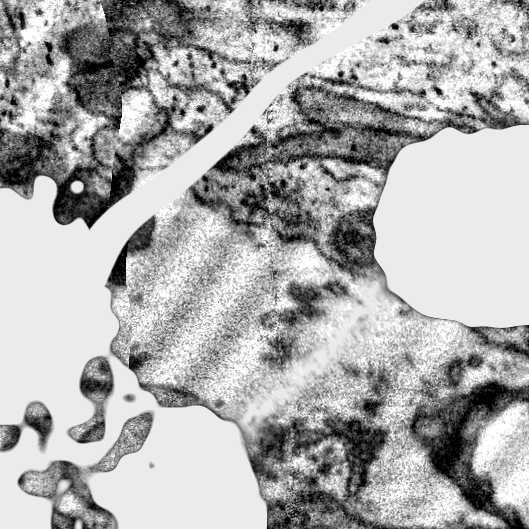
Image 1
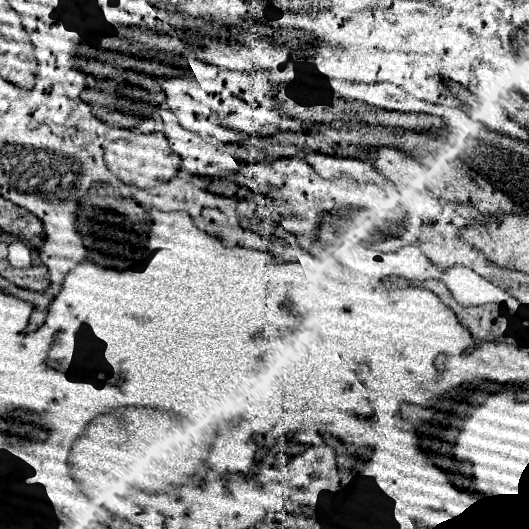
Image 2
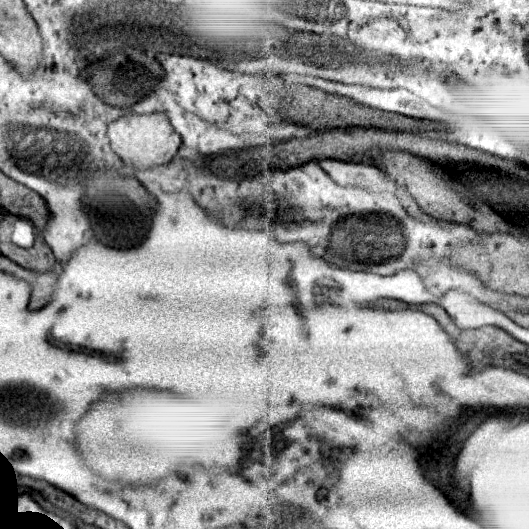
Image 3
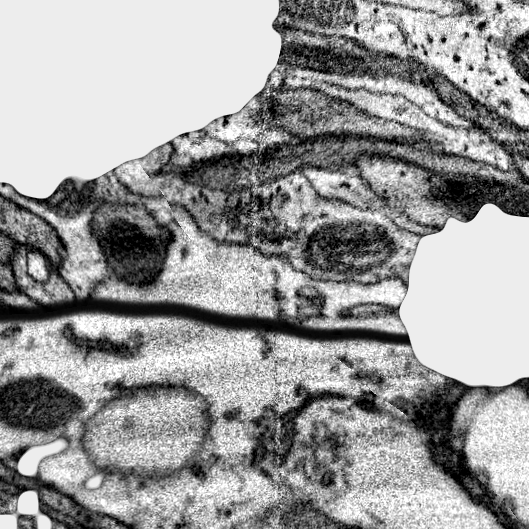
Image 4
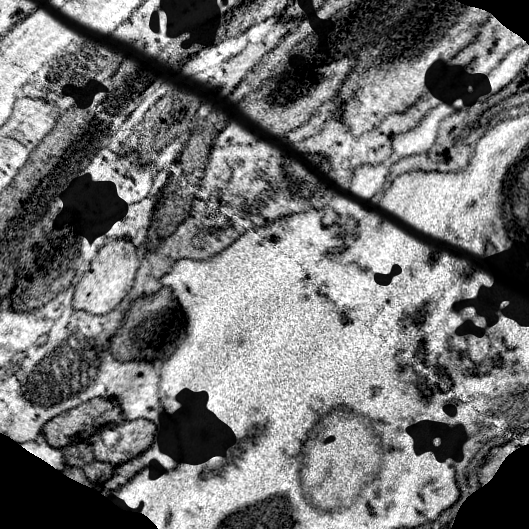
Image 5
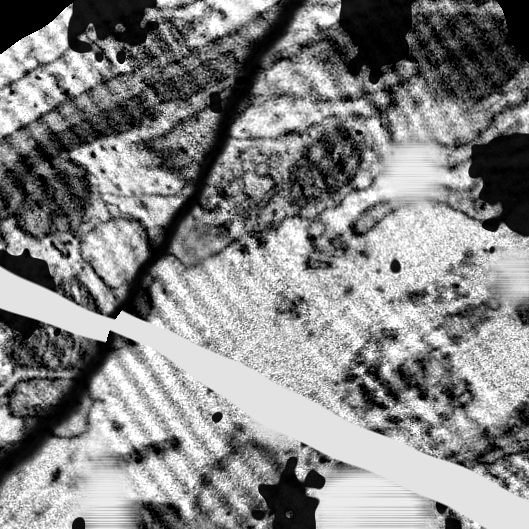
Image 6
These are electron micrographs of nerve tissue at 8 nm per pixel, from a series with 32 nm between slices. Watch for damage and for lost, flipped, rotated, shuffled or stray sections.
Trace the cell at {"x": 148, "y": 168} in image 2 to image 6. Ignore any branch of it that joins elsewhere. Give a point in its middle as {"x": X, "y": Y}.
{"x": 118, "y": 252}

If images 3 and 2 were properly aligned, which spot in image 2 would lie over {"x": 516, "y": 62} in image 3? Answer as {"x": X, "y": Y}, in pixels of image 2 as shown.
{"x": 503, "y": 58}

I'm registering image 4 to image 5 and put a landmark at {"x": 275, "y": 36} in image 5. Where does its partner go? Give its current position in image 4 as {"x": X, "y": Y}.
{"x": 485, "y": 156}

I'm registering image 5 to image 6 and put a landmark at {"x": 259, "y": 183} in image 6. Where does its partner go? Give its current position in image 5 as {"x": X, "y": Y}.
{"x": 253, "y": 187}

